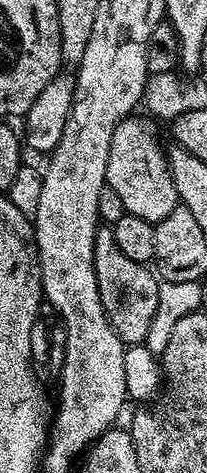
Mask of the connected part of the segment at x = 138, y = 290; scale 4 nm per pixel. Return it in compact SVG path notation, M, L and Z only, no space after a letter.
M109 227L98 228L95 235L95 279L99 283L99 299L103 299L105 314L115 335L119 335L126 347L142 344L147 339L147 331L158 306L159 281L152 268L135 263L135 259L127 259L127 255L123 255Z

